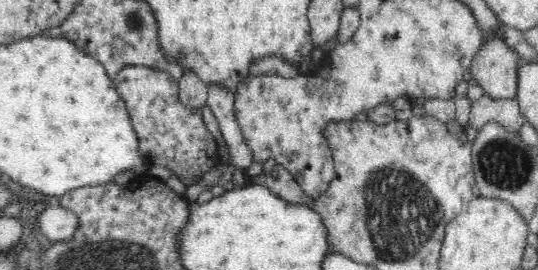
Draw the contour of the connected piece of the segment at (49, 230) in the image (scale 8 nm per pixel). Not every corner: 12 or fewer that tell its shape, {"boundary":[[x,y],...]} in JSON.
{"boundary":[[55,202],[38,220],[51,243],[70,240],[78,216]]}

